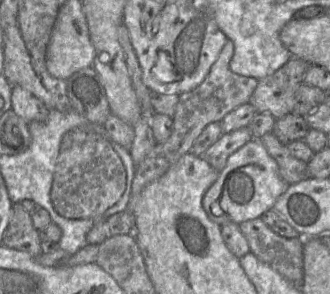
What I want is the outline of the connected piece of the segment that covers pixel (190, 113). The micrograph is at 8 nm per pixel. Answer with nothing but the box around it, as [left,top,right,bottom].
[127,39,259,213]

